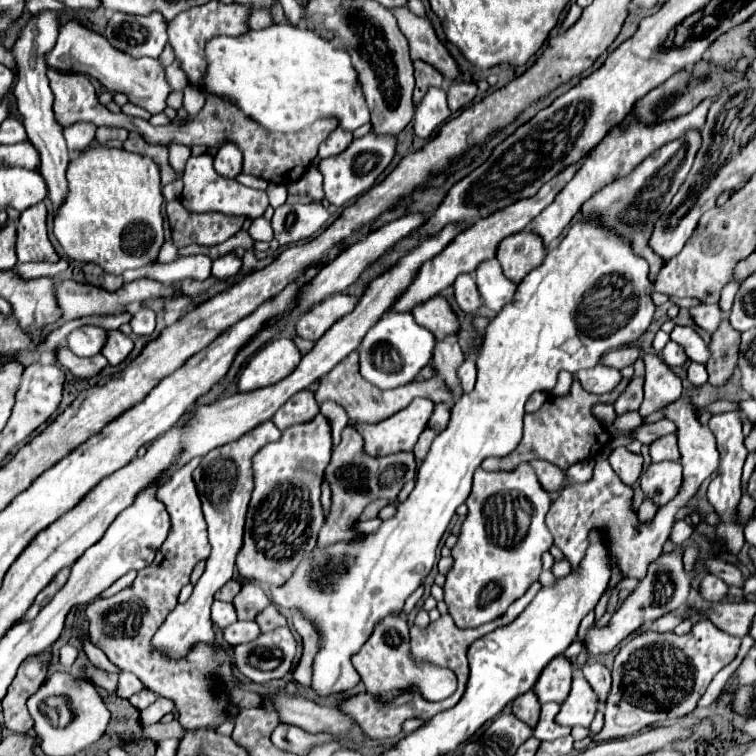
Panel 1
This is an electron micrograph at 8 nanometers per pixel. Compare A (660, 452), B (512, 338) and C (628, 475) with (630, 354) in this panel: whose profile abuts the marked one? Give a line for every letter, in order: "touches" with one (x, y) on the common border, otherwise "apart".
A: apart
B: touches (615, 349)
C: apart

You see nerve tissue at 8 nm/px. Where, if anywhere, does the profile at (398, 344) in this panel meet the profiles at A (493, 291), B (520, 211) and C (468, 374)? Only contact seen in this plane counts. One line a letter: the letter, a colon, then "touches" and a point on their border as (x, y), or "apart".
A: apart
B: touches (399, 311)
C: apart

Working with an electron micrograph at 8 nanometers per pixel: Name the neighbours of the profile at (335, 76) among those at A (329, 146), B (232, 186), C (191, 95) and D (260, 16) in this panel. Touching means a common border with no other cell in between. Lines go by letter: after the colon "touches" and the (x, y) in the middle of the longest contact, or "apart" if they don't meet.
A: touches (345, 129)
B: apart
C: touches (201, 89)
D: touches (262, 28)

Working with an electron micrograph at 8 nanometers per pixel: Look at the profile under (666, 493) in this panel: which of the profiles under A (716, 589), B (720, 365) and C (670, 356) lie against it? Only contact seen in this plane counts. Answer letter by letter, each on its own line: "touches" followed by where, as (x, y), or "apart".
A: apart
B: apart
C: apart

